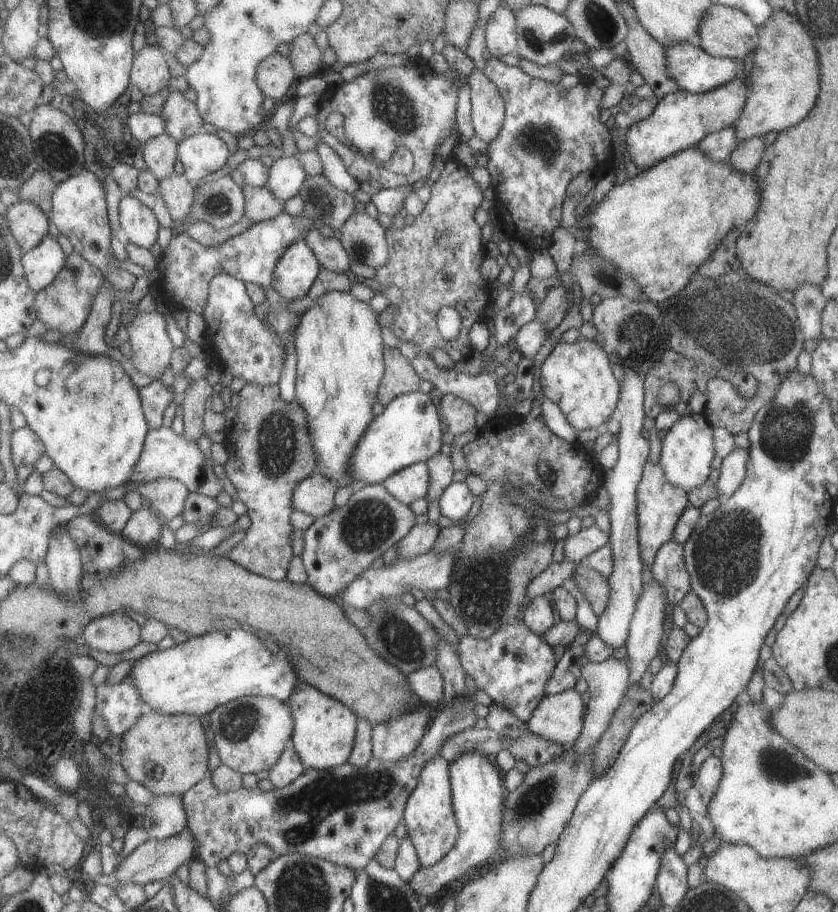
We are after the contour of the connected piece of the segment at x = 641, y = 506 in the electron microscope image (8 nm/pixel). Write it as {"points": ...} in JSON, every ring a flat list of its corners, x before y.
{"points":[[648,460,643,465,638,485,635,488,636,523,640,557,643,564,650,567,659,546,671,539,673,527,676,525,679,515,689,505,688,498,682,488,667,482,659,463]]}

